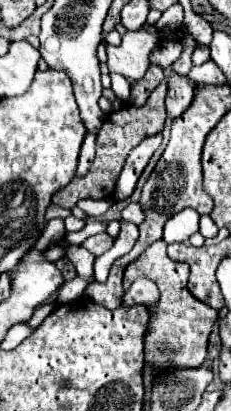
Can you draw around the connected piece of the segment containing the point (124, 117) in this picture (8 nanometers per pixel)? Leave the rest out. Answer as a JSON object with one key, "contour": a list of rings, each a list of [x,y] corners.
{"contour":[[[166,79],[150,93],[148,101],[144,107],[134,107],[134,105],[124,105],[118,113],[110,113],[96,137],[96,157],[92,161],[90,171],[84,177],[74,177],[64,189],[56,191],[52,195],[52,203],[72,209],[80,199],[112,199],[116,181],[120,177],[120,171],[124,167],[126,155],[146,137],[156,135],[164,129],[164,119],[166,119],[166,107],[164,107],[164,97],[166,97]]]}

